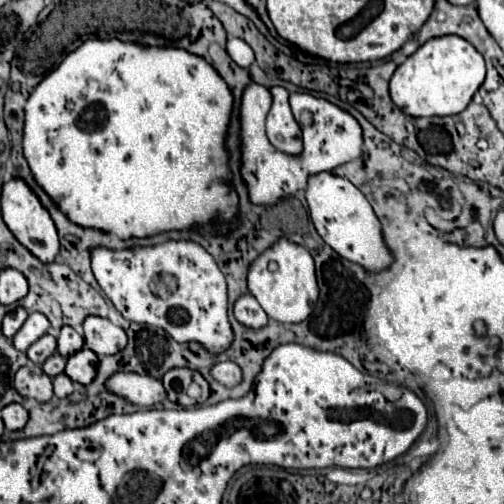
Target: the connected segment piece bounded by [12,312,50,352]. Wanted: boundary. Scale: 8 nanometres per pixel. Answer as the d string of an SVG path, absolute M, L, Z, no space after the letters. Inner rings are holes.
M34 312L28 316L28 320L24 322L24 326L18 330L18 334L12 338L14 342L14 348L20 350L20 352L26 352L40 336L44 336L50 328L50 322L44 314L40 312Z

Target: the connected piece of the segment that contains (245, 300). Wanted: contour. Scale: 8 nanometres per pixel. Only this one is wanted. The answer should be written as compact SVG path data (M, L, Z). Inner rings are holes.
M244 294L236 300L234 304L234 316L240 324L244 324L246 328L262 328L268 324L268 316L262 310L262 306L258 304L258 300L254 300L252 294Z

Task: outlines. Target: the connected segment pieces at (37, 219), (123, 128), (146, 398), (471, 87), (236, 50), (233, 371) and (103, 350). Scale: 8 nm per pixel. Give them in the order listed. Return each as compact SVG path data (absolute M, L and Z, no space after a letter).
M12 178L10 182L6 182L2 186L2 216L4 216L4 222L10 228L10 232L16 236L16 240L22 246L26 246L38 260L42 260L44 264L50 264L56 260L56 256L58 256L56 226L54 226L48 210L40 204L36 194L22 180Z
M90 38L74 52L70 52L60 62L60 66L52 70L30 94L24 108L26 116L24 116L22 150L36 184L52 198L52 202L66 214L66 218L72 224L78 224L82 228L98 228L100 232L110 232L120 240L148 238L170 230L200 232L206 226L230 224L234 212L238 212L238 194L232 188L232 170L228 164L230 154L226 150L226 134L230 126L232 106L234 106L234 96L228 84L216 72L216 68L208 64L202 56L194 56L192 52L186 52L182 48L172 48L172 46L140 46L136 42L122 42L118 38L112 40Z
M118 372L106 382L106 386L110 392L124 396L128 402L136 406L154 406L166 400L166 390L162 382L152 376L142 376L134 372L130 374Z
M438 36L400 64L390 80L392 102L408 116L452 116L462 112L486 78L482 54L460 36Z
M228 38L228 44L226 44L226 50L230 54L230 58L240 64L240 66L250 66L254 62L254 52L252 48L244 42L244 40L238 40L238 38Z
M220 362L220 364L216 364L212 368L212 376L214 376L214 380L218 380L220 384L224 384L228 388L238 386L242 382L242 370L234 362Z
M88 316L84 322L86 346L98 356L112 356L126 348L126 332L100 316Z

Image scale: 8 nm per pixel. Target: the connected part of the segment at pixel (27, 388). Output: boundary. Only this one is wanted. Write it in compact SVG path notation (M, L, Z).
M28 364L22 366L16 372L16 390L24 398L34 398L38 402L48 402L54 392L52 392L52 378L42 372L40 366Z

